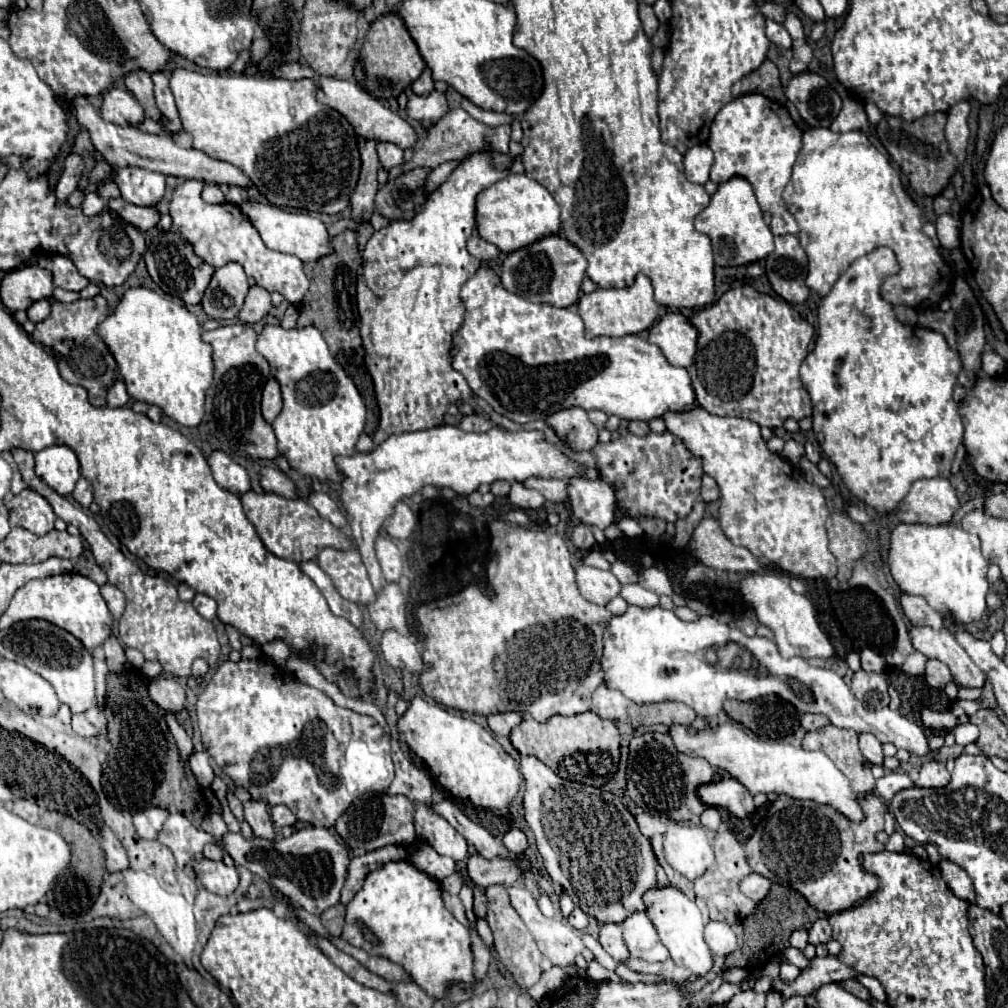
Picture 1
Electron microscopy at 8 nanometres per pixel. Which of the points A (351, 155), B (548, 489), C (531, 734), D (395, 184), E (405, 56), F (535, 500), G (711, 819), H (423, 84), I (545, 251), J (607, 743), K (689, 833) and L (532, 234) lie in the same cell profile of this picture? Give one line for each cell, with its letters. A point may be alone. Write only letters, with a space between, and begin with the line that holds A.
A
B
C J
D
E
F
G
H
I
K
L

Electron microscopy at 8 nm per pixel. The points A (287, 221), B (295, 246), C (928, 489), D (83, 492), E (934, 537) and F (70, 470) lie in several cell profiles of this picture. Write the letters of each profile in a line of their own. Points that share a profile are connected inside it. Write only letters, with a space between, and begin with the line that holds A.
A B
C
D
E
F

